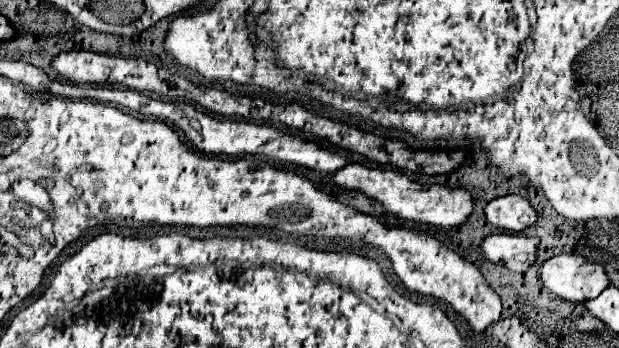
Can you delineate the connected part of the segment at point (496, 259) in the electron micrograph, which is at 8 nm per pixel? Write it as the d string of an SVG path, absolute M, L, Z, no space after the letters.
M488 235L480 243L484 257L492 263L502 263L506 269L514 273L524 273L536 259L536 237L524 235Z

